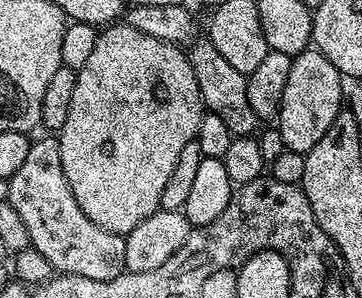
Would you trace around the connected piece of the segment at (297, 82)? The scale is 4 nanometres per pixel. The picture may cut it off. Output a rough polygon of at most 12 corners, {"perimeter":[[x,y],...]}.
{"perimeter":[[321,52],[292,57],[278,113],[285,149],[308,152],[346,100]]}

